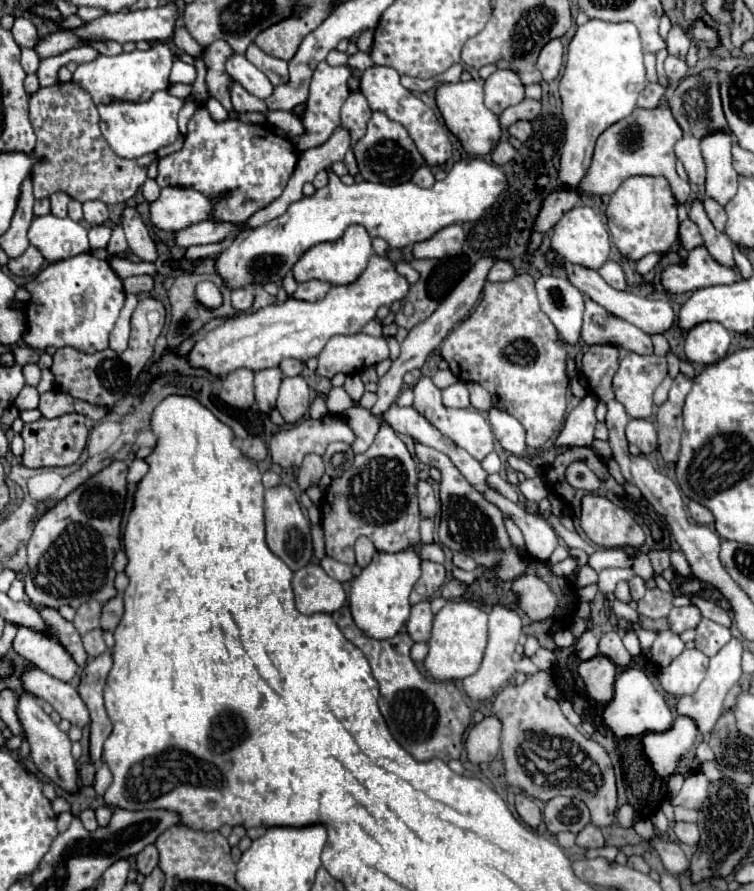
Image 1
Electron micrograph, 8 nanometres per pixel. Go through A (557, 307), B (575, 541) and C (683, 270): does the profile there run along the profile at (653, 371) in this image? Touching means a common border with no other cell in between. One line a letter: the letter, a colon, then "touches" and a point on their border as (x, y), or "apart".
A: apart
B: apart
C: apart

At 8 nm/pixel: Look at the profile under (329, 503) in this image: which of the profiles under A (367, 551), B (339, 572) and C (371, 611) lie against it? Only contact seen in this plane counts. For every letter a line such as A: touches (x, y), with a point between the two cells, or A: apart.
A: touches (367, 538)
B: touches (339, 560)
C: touches (399, 551)

